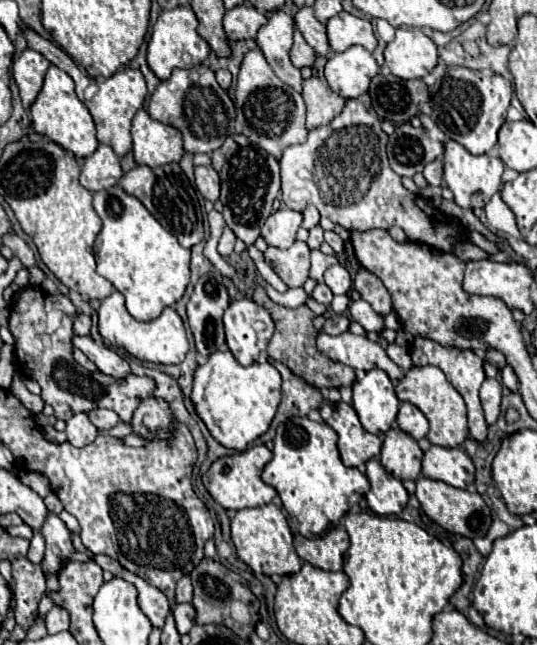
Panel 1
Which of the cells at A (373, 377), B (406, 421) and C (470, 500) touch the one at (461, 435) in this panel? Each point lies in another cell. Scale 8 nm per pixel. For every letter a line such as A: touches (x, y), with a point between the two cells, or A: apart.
A: touches (395, 393)
B: touches (421, 412)
C: apart

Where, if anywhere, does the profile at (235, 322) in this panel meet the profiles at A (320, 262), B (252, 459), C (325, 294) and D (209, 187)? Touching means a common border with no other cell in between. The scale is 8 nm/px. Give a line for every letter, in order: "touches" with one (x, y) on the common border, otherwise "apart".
A: apart
B: apart
C: apart
D: apart

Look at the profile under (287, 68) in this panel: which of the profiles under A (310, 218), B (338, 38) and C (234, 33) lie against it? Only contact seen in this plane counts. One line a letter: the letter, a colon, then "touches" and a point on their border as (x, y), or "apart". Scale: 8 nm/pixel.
A: apart
B: apart
C: touches (261, 25)

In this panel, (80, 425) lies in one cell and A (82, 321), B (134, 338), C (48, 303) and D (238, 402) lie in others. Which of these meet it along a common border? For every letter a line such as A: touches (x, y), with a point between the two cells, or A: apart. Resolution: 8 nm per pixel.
A: apart
B: apart
C: touches (76, 414)
D: apart

